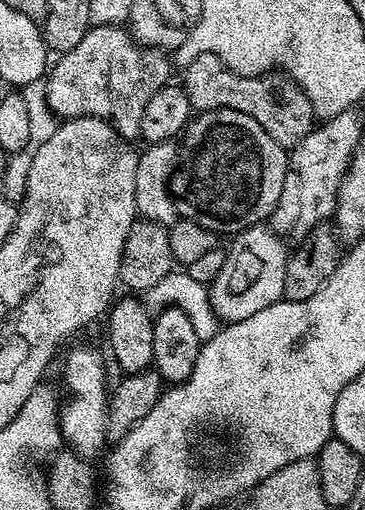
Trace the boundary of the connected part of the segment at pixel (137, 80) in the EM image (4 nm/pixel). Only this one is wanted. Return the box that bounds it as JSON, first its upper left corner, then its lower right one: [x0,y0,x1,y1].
[46,24,171,118]

